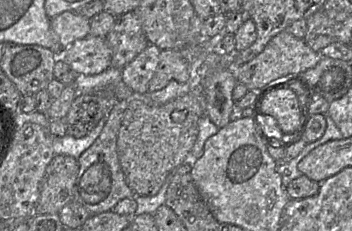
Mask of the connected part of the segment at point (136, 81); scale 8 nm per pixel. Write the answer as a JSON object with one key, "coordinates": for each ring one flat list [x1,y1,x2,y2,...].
{"coordinates":[[149,44,140,54,121,69,121,81,127,85,135,95,142,95,148,92,159,64,161,50]]}

